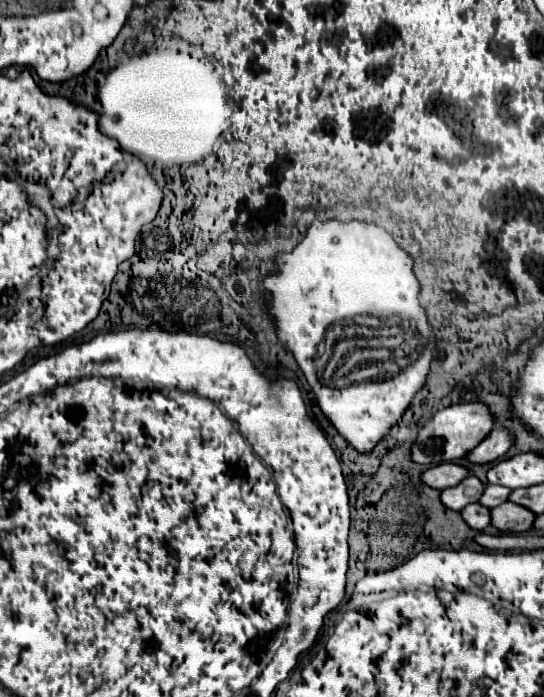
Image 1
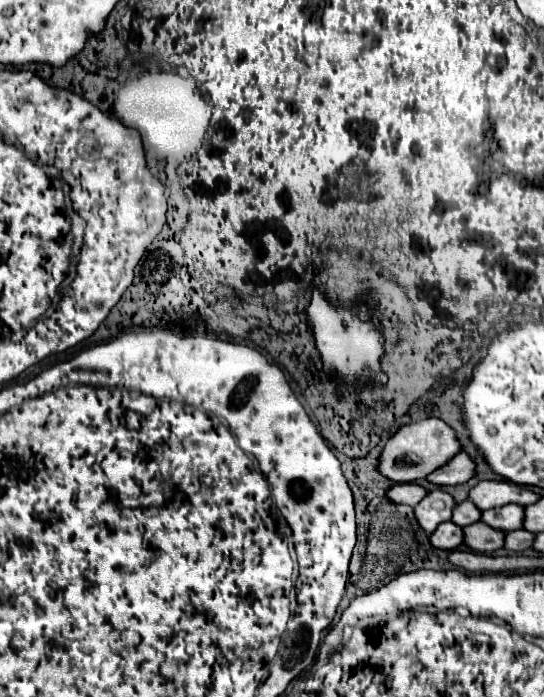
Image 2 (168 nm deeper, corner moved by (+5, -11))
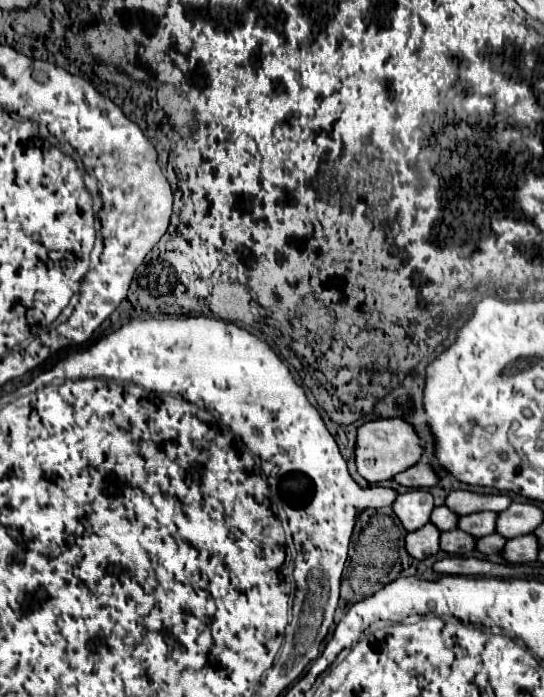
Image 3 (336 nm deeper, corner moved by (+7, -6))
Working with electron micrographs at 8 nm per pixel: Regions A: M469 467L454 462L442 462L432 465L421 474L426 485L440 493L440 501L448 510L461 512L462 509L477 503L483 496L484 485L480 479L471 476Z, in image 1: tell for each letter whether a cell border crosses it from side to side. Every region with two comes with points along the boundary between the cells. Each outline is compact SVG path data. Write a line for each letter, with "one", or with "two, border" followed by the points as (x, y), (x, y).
A: two, border (470, 476), (467, 476), (457, 484), (441, 489)

